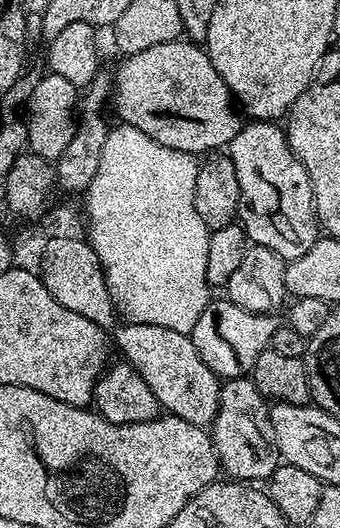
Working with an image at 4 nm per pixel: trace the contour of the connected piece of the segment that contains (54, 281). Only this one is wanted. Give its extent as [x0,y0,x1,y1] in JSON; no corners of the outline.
[40,235,117,331]

